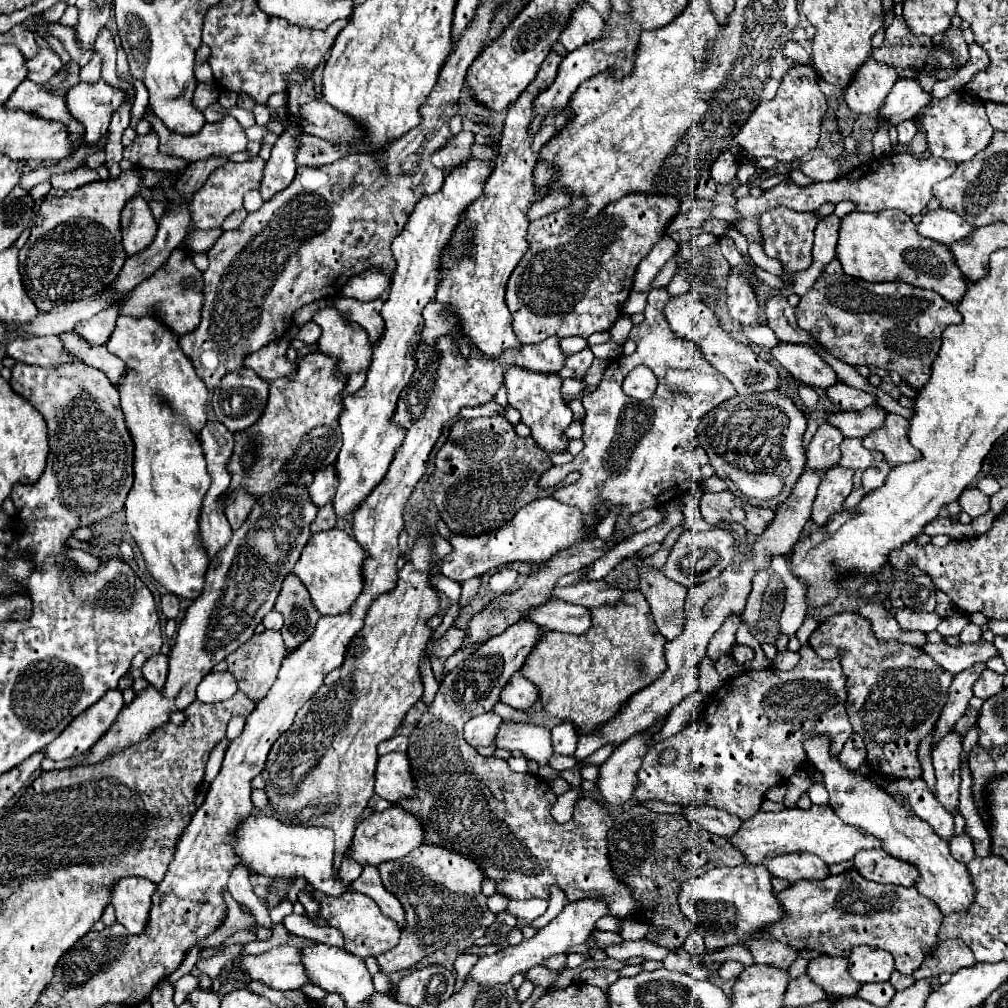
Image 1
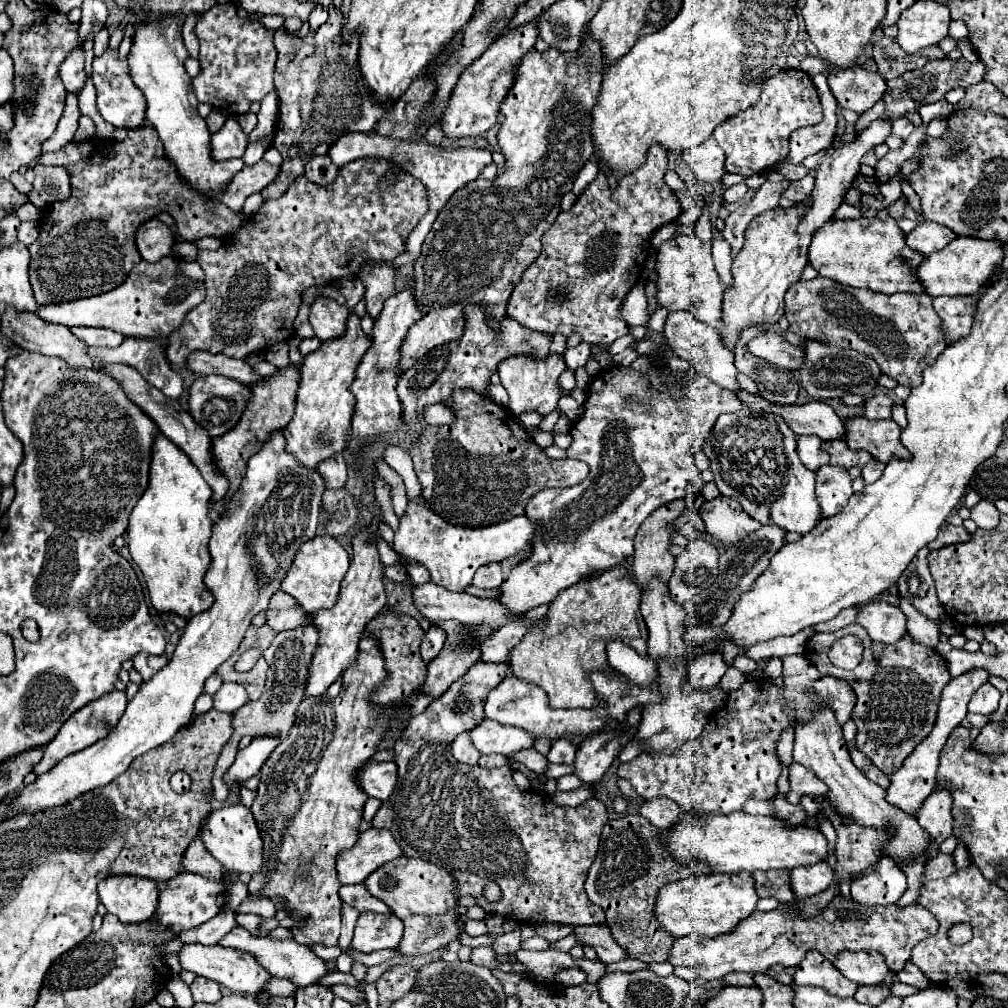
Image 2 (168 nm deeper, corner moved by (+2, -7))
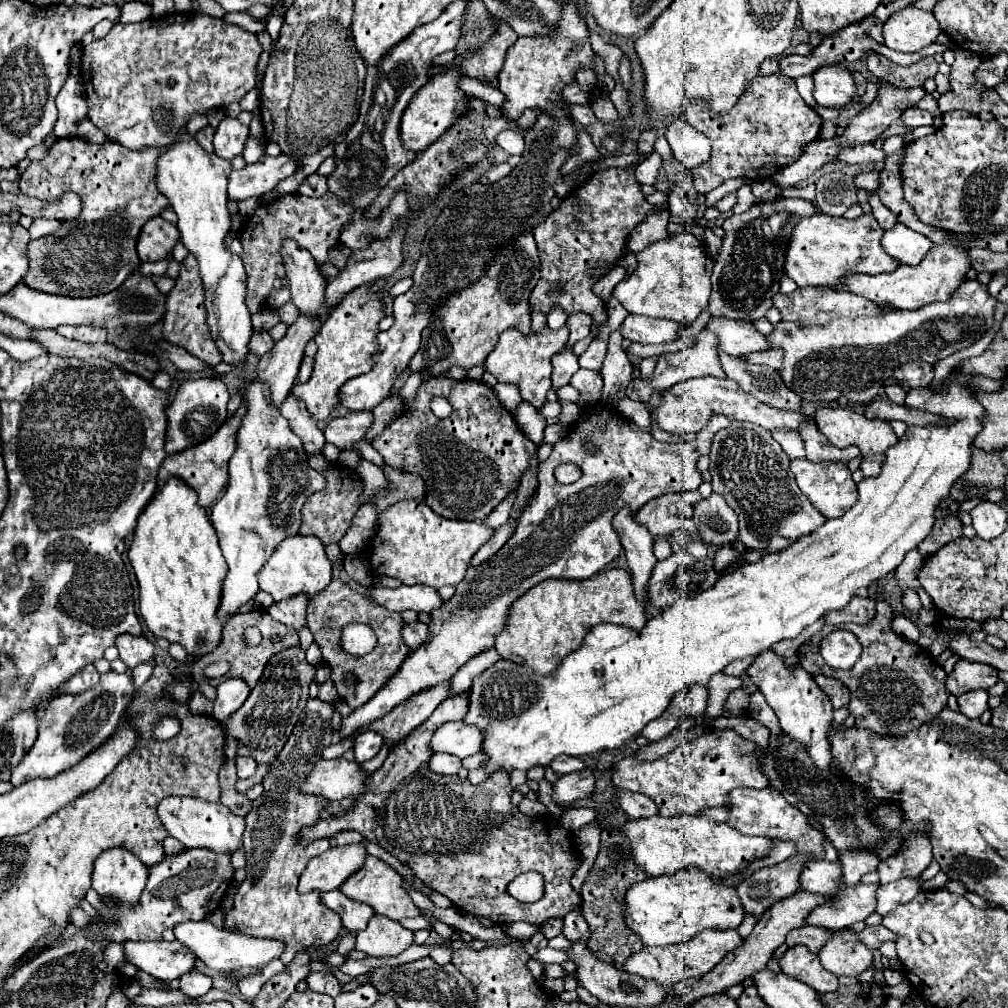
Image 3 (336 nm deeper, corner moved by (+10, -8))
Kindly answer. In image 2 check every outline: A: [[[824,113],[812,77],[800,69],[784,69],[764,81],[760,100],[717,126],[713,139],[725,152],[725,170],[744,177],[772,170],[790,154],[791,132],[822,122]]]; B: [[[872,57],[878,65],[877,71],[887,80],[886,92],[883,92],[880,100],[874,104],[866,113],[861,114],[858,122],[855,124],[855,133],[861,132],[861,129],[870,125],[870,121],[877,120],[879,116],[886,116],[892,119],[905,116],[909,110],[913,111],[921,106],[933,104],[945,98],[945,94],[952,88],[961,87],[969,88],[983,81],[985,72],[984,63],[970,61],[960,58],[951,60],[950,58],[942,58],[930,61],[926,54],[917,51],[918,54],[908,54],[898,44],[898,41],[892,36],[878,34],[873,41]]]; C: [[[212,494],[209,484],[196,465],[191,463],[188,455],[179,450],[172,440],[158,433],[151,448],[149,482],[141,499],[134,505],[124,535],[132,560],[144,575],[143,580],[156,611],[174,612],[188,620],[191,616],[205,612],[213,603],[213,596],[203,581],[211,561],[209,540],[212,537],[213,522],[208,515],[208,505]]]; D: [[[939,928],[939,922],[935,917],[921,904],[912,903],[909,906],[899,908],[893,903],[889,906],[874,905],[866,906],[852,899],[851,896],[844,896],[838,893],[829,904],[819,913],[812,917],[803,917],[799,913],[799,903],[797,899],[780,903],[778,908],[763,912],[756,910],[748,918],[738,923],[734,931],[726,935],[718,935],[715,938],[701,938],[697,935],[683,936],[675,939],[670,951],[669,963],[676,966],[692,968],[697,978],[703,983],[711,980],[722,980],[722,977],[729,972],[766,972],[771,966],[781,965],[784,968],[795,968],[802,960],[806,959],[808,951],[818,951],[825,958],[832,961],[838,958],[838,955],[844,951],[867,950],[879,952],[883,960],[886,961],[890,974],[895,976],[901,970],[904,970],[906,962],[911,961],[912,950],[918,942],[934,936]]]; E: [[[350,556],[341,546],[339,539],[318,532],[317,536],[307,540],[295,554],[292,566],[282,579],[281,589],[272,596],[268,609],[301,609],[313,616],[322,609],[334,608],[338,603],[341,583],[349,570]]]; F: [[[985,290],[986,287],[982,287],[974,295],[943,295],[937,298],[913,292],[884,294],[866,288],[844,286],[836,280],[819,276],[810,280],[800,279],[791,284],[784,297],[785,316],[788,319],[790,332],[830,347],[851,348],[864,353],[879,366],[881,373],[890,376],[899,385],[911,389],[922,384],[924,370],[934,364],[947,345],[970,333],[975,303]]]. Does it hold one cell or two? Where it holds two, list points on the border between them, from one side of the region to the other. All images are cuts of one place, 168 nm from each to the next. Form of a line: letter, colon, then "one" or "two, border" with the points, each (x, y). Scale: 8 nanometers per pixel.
A: one
B: two, border (929, 62), (908, 70), (887, 81)
C: one
D: one
E: two, border (281, 589), (287, 592), (302, 609)
F: two, border (933, 298), (933, 308), (941, 319), (946, 345)

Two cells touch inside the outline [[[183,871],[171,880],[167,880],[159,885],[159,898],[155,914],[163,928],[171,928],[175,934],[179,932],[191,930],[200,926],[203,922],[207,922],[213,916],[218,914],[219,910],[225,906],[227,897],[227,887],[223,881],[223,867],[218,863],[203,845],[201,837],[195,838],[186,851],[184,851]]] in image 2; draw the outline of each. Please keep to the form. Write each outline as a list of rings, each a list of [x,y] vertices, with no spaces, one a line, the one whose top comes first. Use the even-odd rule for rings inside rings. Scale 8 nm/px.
[[[200,836],[195,838],[184,851],[182,864],[183,871],[205,876],[212,882],[218,882],[224,876],[222,865],[206,849]]]
[[[182,871],[171,880],[159,885],[159,898],[155,914],[163,928],[171,928],[175,934],[191,930],[207,922],[218,914],[225,906],[227,889],[223,879],[212,882],[209,878],[199,874]]]

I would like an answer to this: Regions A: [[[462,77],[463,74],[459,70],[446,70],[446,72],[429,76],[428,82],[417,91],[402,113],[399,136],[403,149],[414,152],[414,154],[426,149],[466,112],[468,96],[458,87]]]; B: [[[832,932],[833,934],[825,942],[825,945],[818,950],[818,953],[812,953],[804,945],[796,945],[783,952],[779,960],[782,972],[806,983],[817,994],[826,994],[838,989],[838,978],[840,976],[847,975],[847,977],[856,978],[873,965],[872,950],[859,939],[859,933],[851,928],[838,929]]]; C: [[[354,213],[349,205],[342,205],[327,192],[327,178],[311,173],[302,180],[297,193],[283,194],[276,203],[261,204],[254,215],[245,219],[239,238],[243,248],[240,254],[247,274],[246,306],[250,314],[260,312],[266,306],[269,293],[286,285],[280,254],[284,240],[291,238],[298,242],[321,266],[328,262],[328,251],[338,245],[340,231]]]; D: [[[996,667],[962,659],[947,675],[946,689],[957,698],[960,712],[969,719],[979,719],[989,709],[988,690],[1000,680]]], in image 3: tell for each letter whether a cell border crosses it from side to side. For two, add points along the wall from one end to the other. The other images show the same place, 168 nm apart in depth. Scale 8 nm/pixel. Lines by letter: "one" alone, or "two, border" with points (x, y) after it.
A: one
B: two, border (817, 953), (819, 963), (838, 977)
C: two, border (298, 192), (310, 197), (317, 197), (327, 192)
D: two, border (987, 690), (978, 688), (968, 690), (957, 696)

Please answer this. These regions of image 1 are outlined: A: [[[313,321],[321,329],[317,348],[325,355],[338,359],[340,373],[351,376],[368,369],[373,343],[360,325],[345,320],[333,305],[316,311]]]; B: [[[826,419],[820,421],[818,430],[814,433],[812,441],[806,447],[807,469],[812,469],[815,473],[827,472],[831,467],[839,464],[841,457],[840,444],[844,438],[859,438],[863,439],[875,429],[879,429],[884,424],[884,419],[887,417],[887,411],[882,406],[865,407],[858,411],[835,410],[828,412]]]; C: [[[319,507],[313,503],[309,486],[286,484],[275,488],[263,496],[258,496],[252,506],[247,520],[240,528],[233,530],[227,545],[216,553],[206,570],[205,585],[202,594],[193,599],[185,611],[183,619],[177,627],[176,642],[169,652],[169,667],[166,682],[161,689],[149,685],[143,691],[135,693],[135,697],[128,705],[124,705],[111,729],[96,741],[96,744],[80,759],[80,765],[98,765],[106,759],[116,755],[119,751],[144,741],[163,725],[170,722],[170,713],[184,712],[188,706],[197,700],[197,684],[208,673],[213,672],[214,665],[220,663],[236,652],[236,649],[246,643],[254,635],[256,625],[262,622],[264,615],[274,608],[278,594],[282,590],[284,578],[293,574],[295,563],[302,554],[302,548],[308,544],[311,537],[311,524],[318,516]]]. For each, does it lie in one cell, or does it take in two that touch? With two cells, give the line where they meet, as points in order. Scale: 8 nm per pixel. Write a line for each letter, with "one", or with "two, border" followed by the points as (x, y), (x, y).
A: one
B: two, border (823, 420), (835, 426), (844, 437)
C: one

